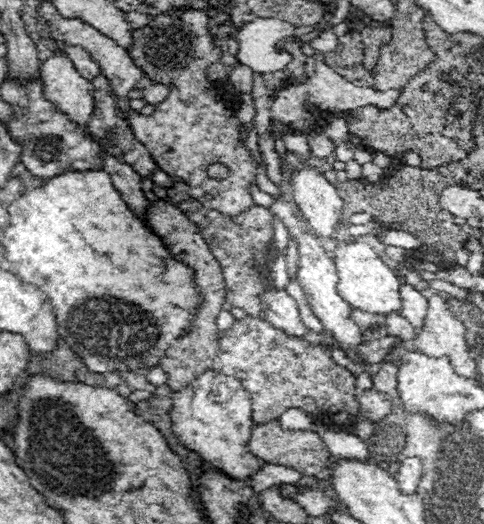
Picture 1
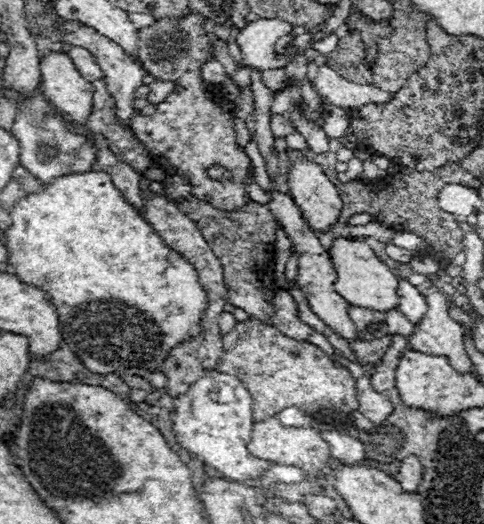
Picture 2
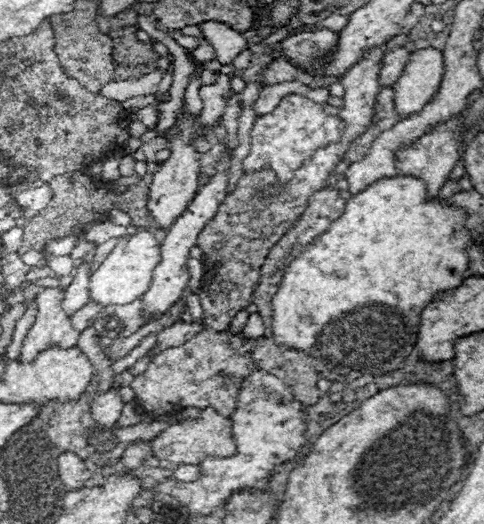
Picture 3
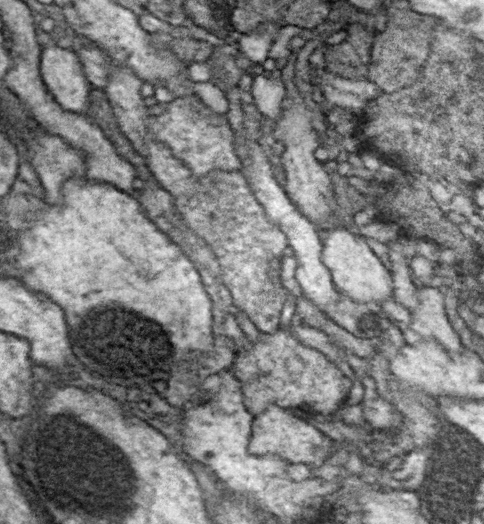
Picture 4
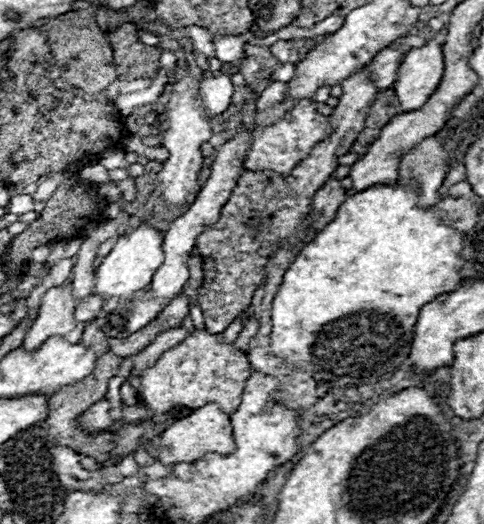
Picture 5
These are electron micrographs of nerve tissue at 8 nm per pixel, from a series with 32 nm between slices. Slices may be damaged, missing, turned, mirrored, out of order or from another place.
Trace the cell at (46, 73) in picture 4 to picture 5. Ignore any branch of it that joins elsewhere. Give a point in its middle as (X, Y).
(420, 70)

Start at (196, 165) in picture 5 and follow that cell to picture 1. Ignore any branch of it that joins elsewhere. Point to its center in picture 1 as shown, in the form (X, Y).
(317, 198)

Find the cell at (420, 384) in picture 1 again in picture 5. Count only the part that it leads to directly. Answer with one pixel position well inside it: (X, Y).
(57, 362)

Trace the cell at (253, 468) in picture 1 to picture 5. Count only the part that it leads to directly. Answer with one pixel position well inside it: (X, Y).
(264, 435)

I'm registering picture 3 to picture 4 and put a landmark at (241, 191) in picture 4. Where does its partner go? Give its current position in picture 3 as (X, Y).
(242, 191)

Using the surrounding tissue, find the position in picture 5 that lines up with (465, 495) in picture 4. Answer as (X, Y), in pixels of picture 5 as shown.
(18, 495)

